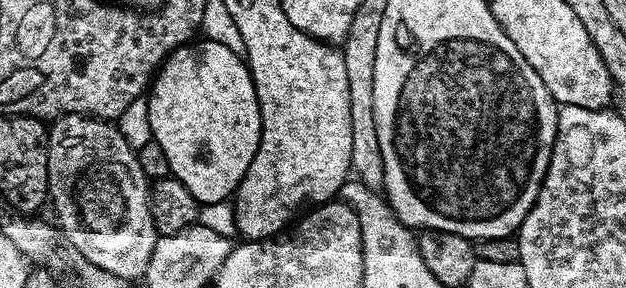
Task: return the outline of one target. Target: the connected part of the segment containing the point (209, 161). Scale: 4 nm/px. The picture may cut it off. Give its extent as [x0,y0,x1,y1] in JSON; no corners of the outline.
[147,39,260,205]

